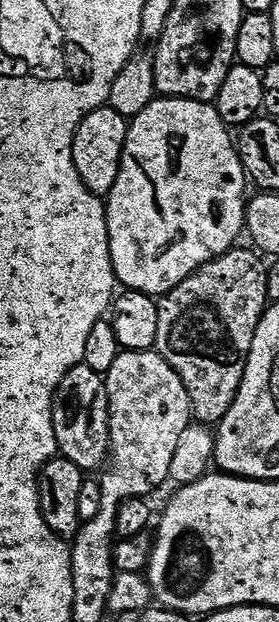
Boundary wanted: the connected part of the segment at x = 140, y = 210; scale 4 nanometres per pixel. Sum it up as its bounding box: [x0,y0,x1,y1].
[105,97,249,297]

